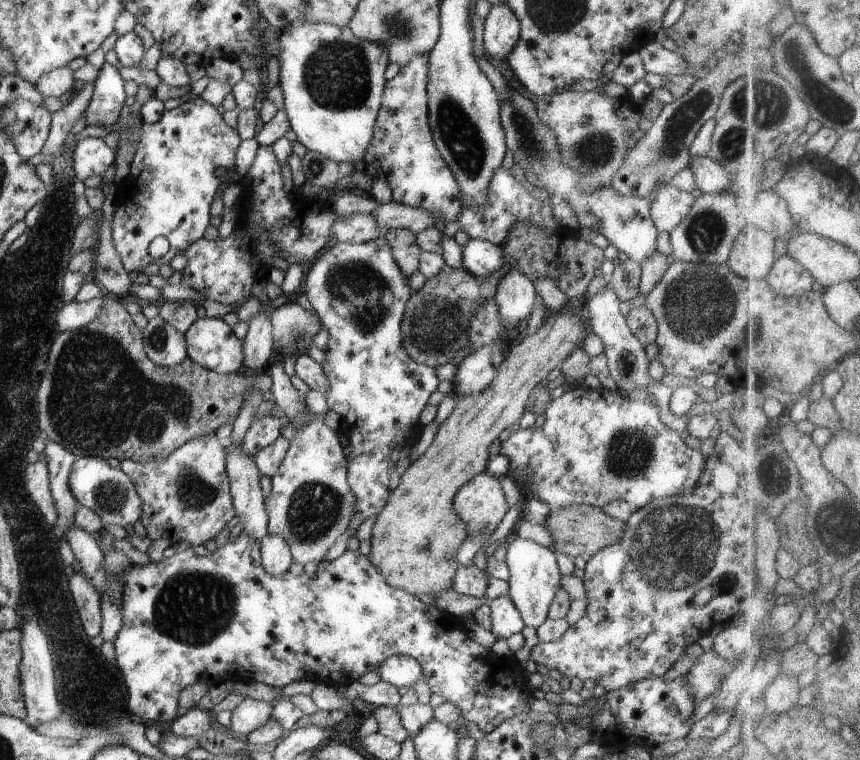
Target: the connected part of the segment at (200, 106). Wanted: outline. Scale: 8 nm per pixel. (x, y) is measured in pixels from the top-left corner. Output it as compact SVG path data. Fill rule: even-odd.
M200 97L189 99L174 109L164 111L155 123L141 125L137 160L130 163L130 171L119 187L120 196L114 203L111 232L116 252L129 273L134 270L142 271L148 264L159 267L169 264L174 256L183 254L187 246L204 236L204 231L210 224L210 204L223 189L217 172L224 169L228 174L236 173L236 151L242 142L236 129L228 126L216 107ZM158 236L164 236L168 240L170 251L165 256L154 259L148 253L148 246Z

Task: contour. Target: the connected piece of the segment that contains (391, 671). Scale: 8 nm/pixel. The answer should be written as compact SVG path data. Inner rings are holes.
M392 655L377 668L377 672L382 681L398 688L424 680L421 664L415 658L406 655Z

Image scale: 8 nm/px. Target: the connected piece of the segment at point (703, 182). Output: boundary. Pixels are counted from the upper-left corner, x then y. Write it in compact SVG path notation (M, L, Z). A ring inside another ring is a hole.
M697 156L689 162L694 173L695 186L702 193L721 193L731 185L730 175L709 156Z

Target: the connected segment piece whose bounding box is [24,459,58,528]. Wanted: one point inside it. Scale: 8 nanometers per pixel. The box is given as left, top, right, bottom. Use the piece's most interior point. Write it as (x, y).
(36, 481)

